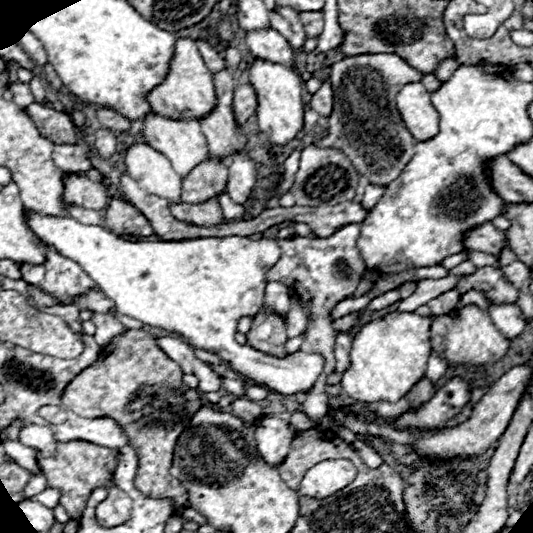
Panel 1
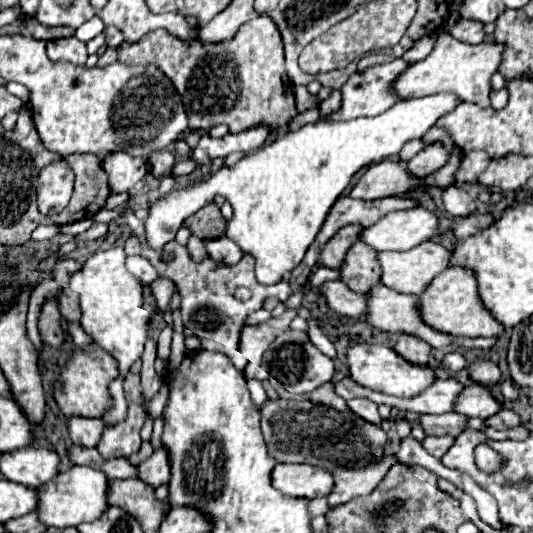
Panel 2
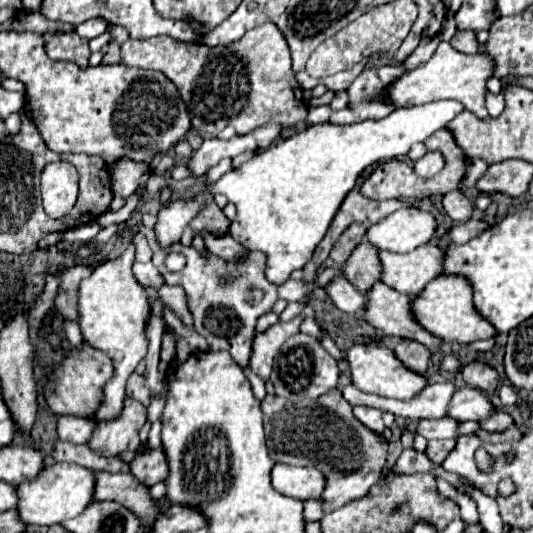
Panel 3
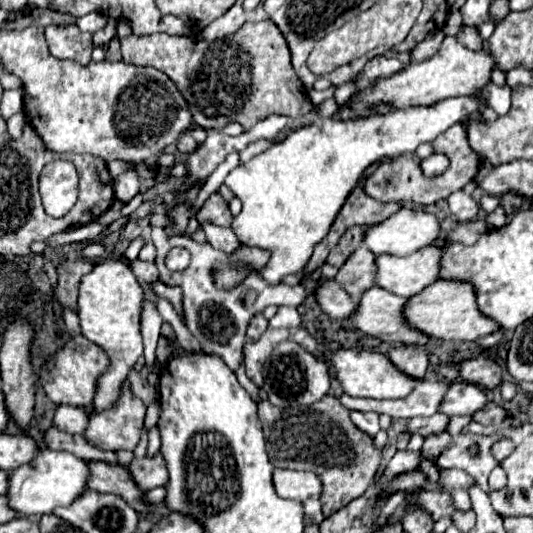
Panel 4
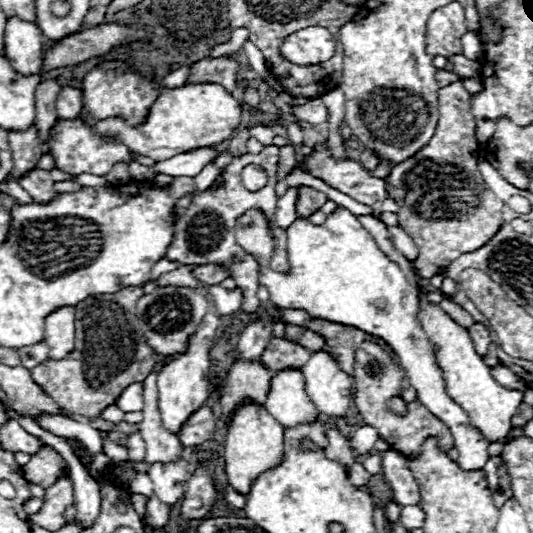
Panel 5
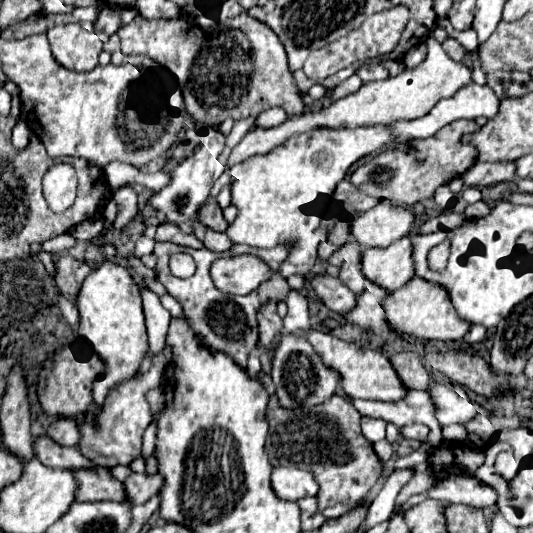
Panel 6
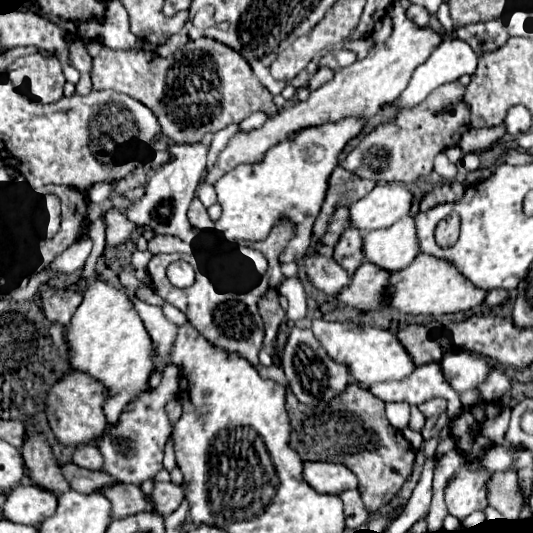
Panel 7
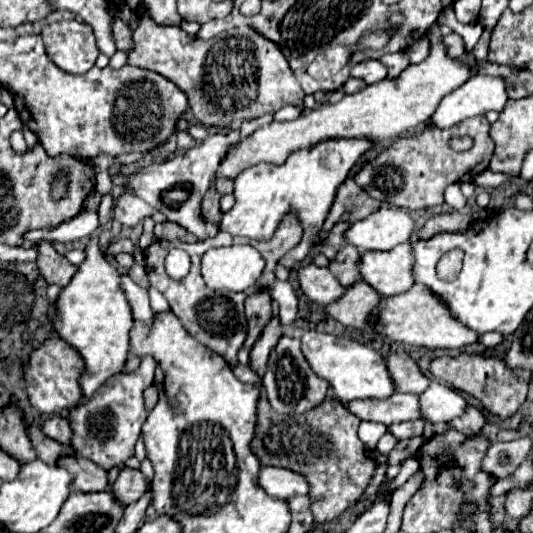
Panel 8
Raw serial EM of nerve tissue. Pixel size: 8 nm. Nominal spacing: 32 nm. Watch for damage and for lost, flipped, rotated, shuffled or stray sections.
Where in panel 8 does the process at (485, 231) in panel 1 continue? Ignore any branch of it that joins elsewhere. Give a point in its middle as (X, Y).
(130, 487)

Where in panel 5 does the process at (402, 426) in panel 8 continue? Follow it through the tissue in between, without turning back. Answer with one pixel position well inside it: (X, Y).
(135, 444)

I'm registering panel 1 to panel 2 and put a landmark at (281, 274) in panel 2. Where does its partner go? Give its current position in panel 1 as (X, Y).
(258, 242)

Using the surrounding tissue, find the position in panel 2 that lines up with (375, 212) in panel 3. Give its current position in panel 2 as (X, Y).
(366, 213)

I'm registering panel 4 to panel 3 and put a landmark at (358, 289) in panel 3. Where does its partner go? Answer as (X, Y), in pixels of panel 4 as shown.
(354, 295)

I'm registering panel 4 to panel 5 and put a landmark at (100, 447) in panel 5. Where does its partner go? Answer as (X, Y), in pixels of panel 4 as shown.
(408, 460)

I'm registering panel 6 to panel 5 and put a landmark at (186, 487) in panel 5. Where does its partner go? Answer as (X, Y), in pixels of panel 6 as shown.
(458, 381)

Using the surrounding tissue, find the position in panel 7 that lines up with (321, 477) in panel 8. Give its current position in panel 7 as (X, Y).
(362, 468)

